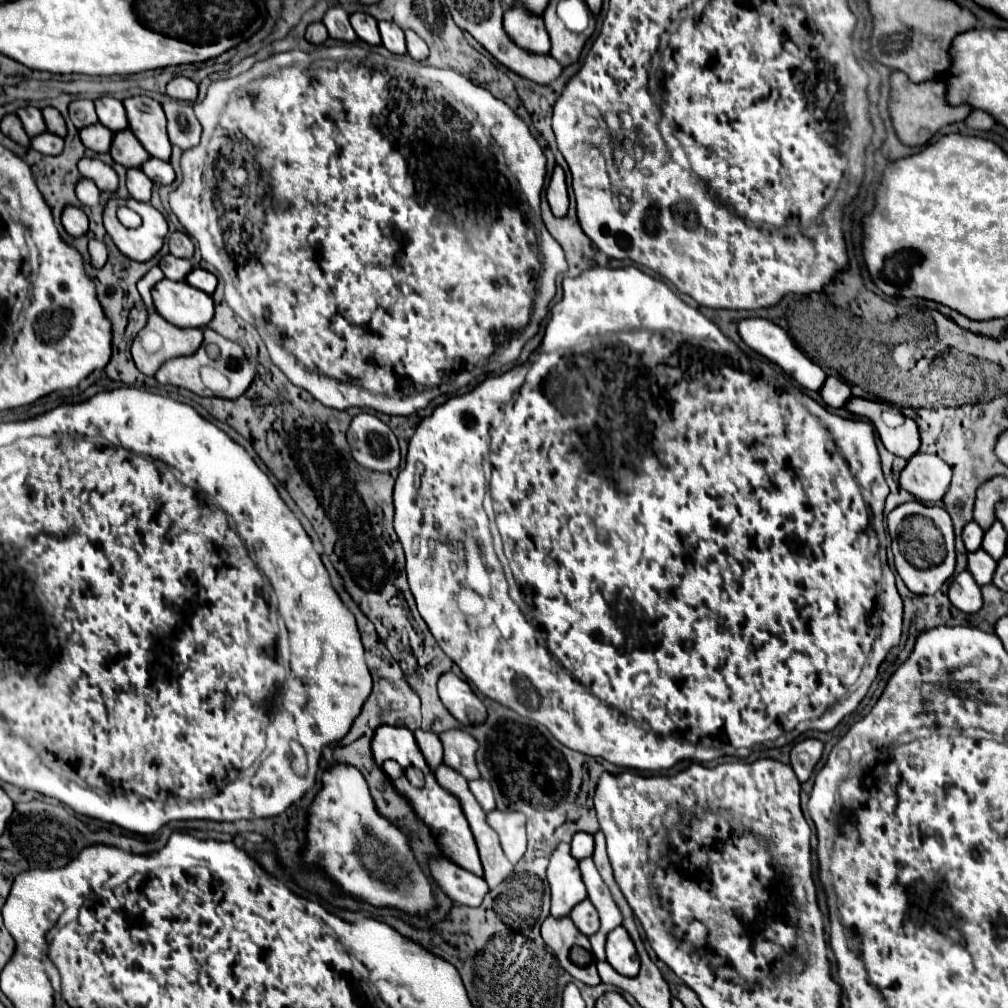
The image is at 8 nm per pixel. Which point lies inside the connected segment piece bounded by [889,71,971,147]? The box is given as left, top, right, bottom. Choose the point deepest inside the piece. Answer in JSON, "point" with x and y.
{"point":[918,111]}

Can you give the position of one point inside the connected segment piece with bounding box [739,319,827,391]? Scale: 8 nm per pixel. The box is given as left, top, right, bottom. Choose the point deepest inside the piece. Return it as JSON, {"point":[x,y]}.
{"point":[768,339]}

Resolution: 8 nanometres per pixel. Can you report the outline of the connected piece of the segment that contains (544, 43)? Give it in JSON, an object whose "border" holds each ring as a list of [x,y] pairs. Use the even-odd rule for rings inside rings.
{"border":[[[515,1],[503,15],[507,35],[523,49],[531,53],[549,53],[549,35],[543,25],[543,17],[537,17],[525,9],[521,1]]]}

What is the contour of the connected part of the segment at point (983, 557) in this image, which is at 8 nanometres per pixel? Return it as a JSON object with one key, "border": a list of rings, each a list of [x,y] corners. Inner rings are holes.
{"border":[[[977,549],[973,553],[967,553],[967,557],[969,557],[967,569],[973,573],[977,585],[991,583],[993,573],[995,573],[995,567],[997,567],[997,561],[991,555],[987,555],[983,549]]]}

